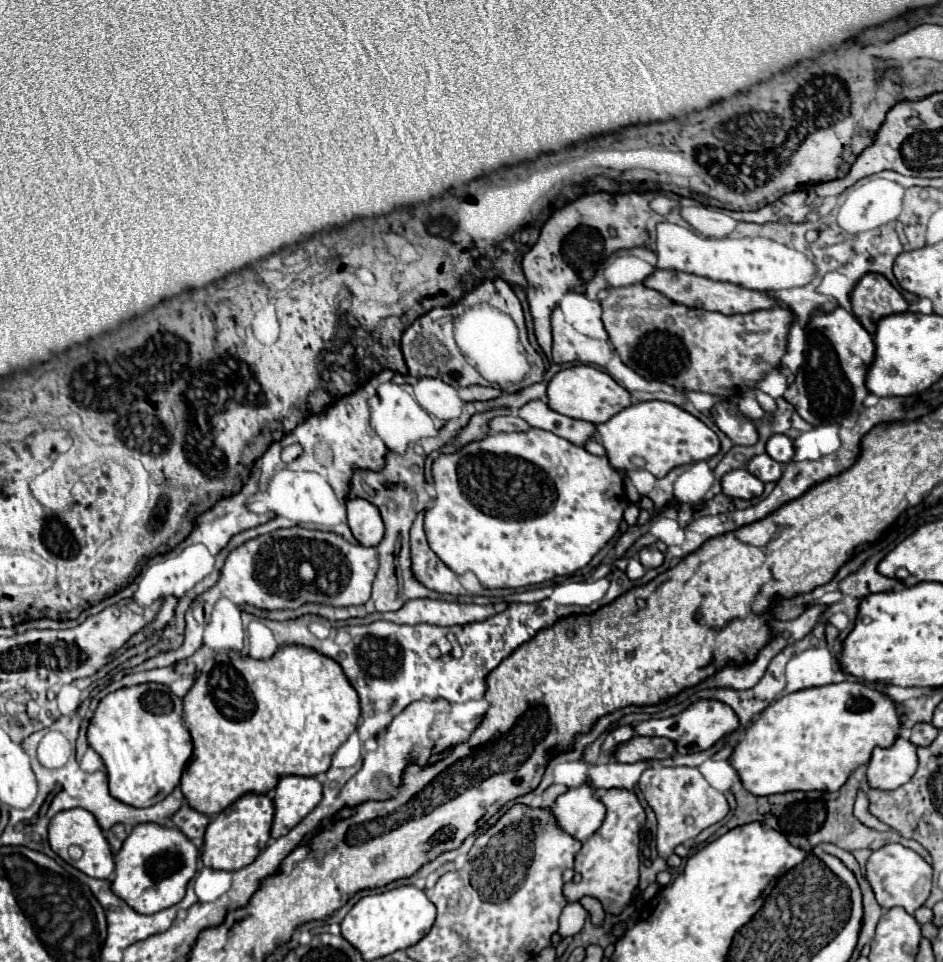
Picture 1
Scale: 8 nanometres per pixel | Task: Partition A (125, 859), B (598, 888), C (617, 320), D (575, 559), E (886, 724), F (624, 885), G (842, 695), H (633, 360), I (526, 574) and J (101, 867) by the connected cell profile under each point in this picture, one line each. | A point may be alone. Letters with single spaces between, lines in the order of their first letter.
A
B F
C H
D I
E G
J

